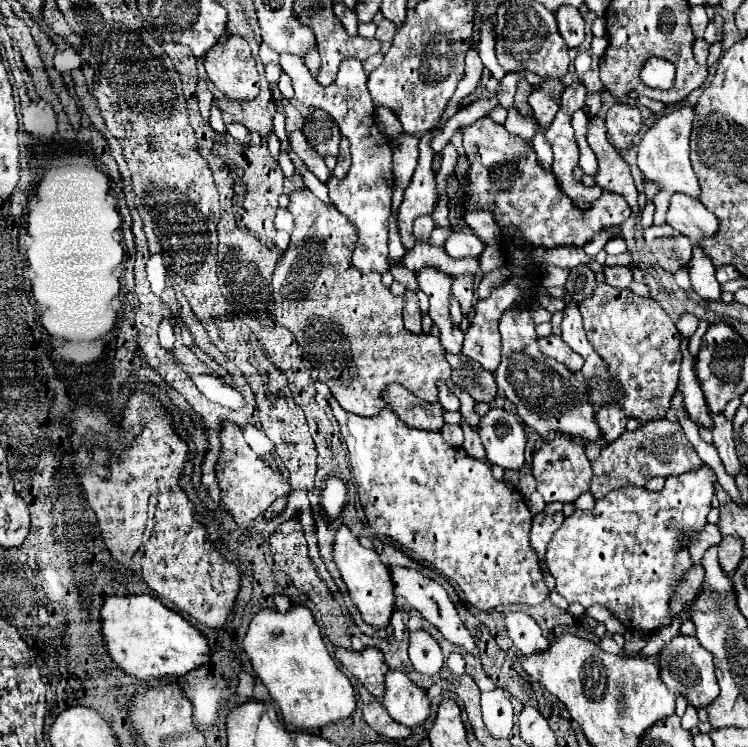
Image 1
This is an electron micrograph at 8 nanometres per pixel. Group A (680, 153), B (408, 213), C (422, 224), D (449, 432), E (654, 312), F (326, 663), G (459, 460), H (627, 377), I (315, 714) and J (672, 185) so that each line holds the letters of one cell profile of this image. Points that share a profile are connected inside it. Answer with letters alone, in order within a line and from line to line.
A J
B
C
D
E H
F I
G

